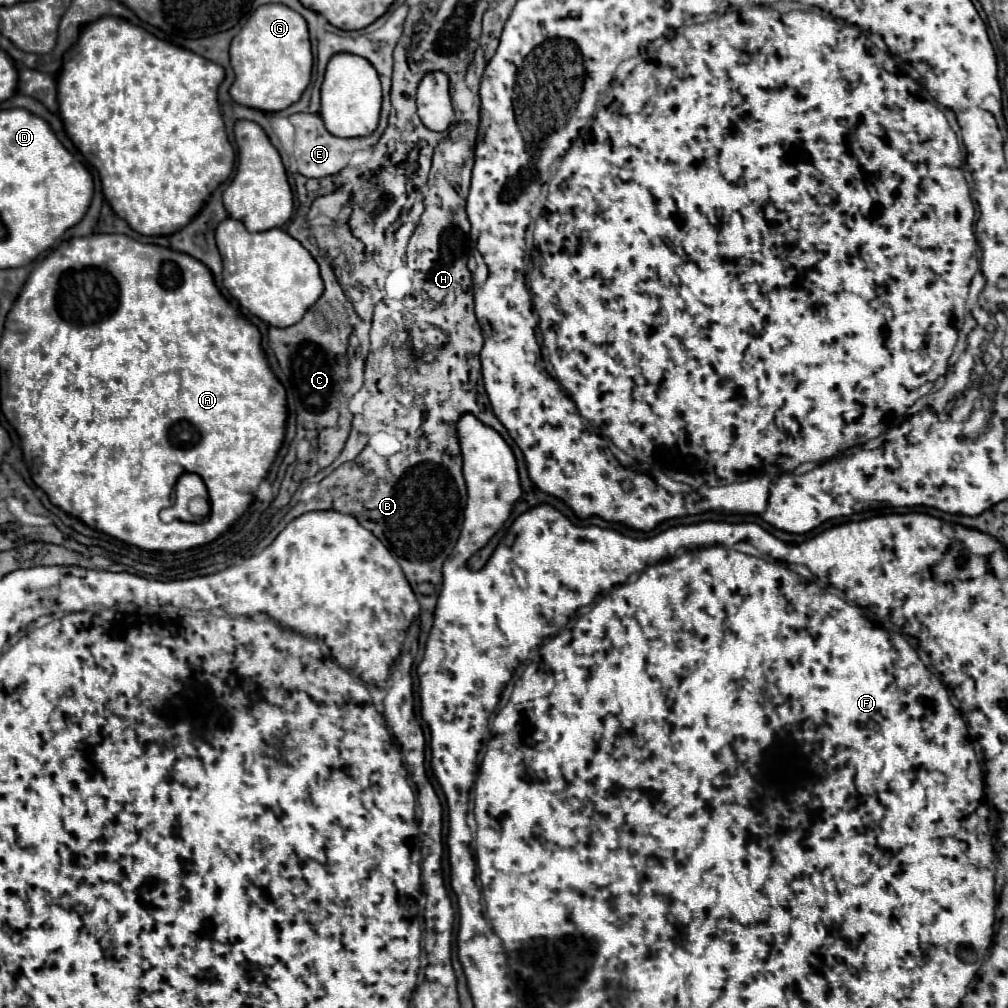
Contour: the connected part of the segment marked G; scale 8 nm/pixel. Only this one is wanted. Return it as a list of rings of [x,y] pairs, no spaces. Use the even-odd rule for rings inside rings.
[[[286,5],[258,7],[230,45],[236,81],[230,95],[236,103],[266,113],[276,113],[296,103],[312,77],[312,45],[306,19]]]

